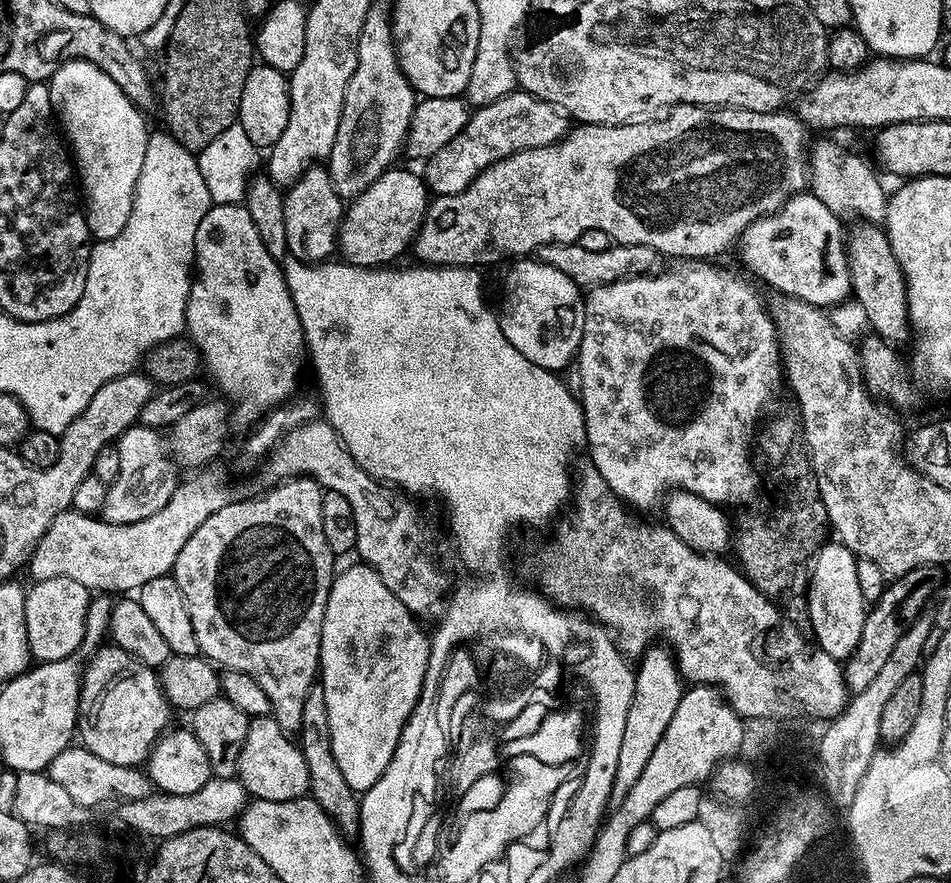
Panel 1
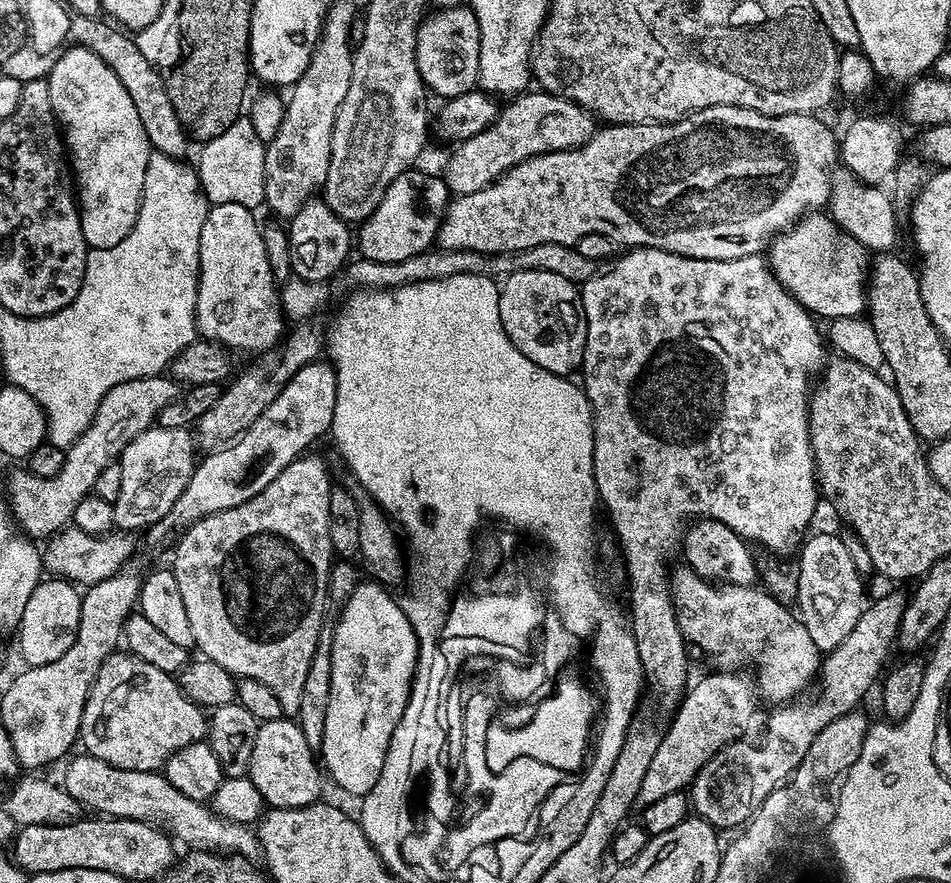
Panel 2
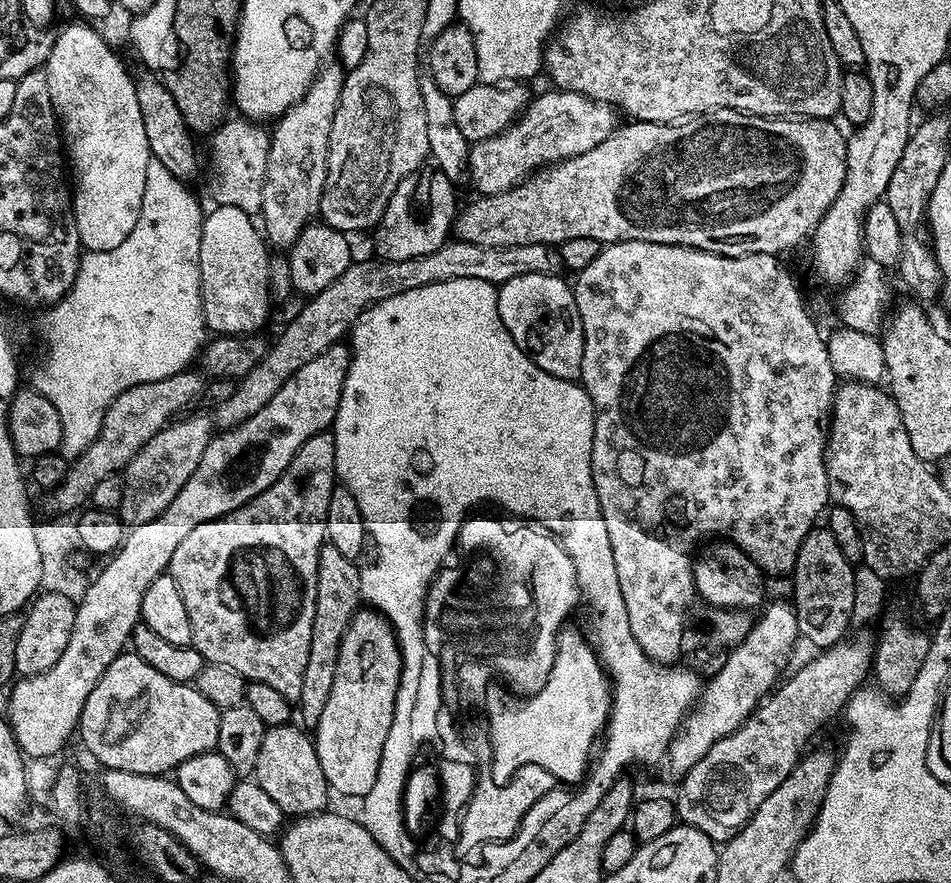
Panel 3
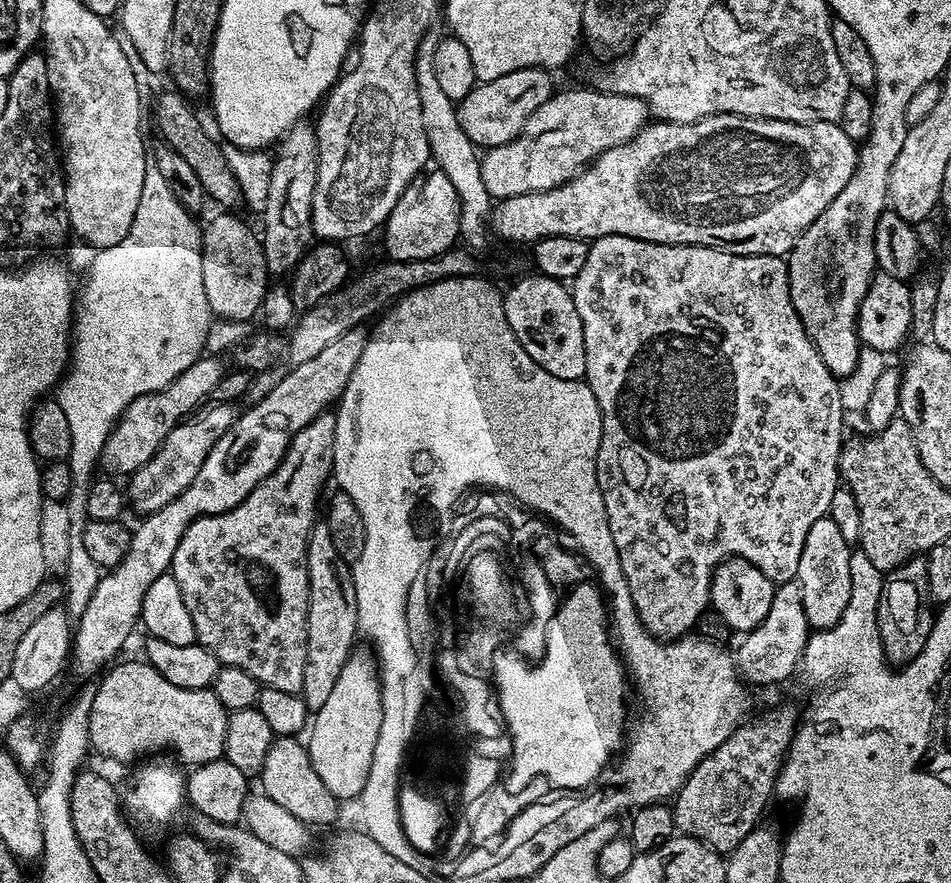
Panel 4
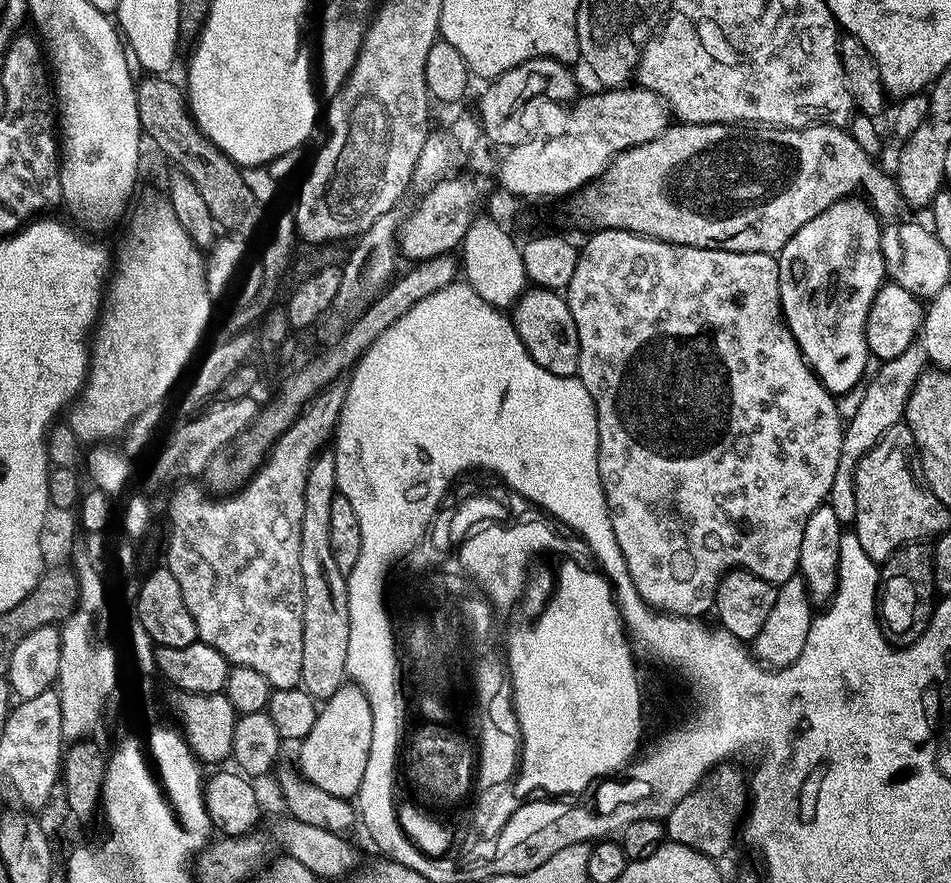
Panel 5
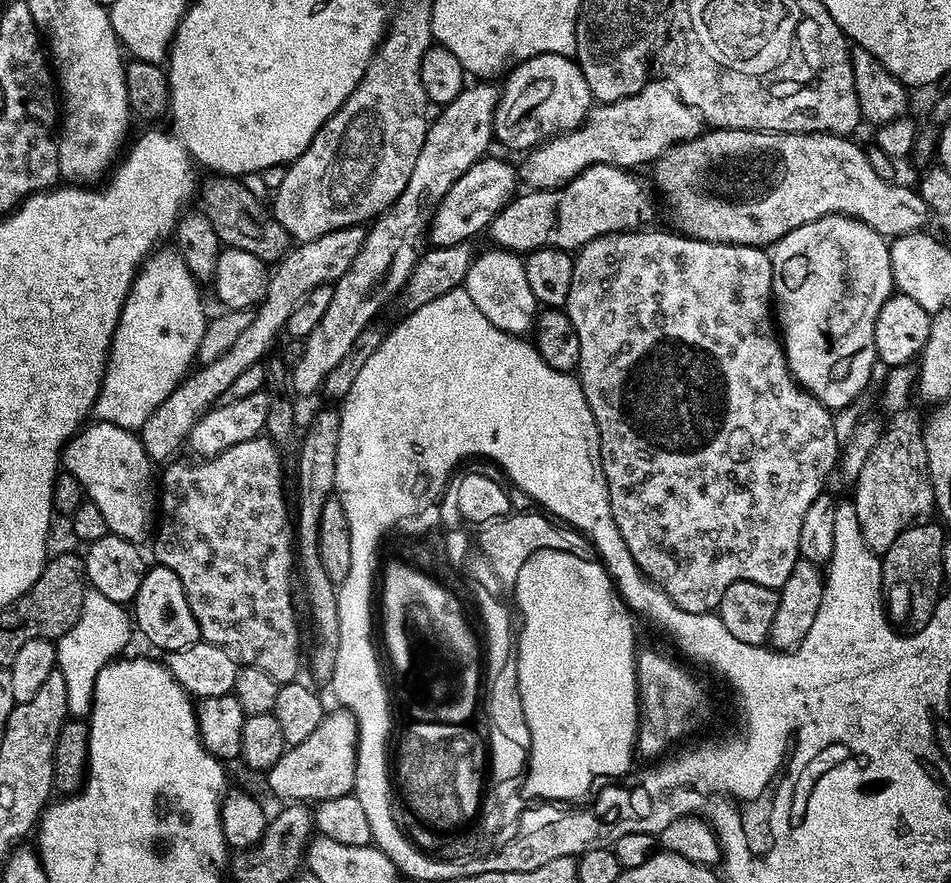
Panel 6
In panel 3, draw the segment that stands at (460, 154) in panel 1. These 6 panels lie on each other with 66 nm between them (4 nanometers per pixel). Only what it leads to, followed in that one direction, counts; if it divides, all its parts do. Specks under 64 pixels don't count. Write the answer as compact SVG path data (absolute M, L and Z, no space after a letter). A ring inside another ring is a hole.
M551 91L542 93L537 100L536 97L531 99L519 118L506 130L502 130L502 134L475 141L469 147L466 176L476 183L480 196L502 194L553 164L560 164L563 160L569 160L578 154L586 154L586 150L594 150L598 142L606 142L606 138L610 138L612 132L616 131L618 113L611 104L603 104L577 92Z

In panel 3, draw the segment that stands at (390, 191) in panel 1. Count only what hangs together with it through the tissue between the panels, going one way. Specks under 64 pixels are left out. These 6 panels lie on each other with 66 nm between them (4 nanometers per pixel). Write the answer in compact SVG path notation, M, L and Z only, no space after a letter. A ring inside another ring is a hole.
M438 170L410 173L390 194L390 202L374 229L375 255L381 260L405 260L418 258L418 254L431 254L450 239L454 221L458 215L454 181Z

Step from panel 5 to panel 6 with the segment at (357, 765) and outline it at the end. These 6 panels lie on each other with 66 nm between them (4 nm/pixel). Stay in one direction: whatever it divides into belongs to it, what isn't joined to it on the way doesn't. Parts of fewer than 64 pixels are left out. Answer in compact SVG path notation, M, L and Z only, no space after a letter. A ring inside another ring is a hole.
M351 711L328 712L324 721L306 738L306 742L291 745L284 756L273 768L267 769L268 784L276 796L288 802L319 802L321 800L337 800L339 796L349 795L356 786L356 718Z

